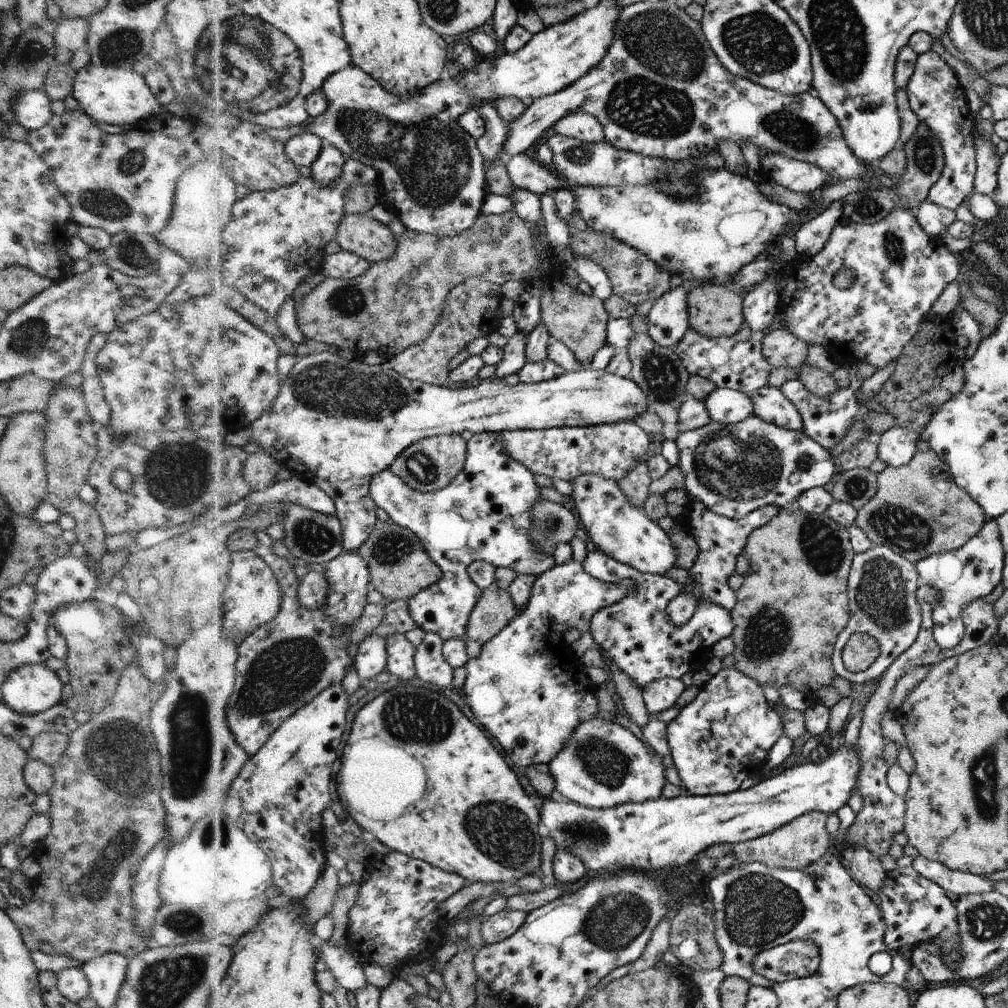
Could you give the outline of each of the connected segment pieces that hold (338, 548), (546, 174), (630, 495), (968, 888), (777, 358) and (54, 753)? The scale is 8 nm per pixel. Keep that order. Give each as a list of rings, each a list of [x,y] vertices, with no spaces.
[[[295,503],[284,504],[287,508],[284,542],[297,559],[304,560],[313,567],[331,562],[345,552],[343,523],[338,516],[326,515]]]
[[[524,153],[506,158],[504,164],[511,184],[516,189],[542,196],[546,190],[555,192],[558,186],[563,186],[562,179],[558,180],[557,174],[552,174],[548,166],[540,166]]]
[[[645,456],[622,481],[617,483],[627,500],[631,502],[631,506],[640,510],[644,510],[644,506],[646,506],[653,482],[648,475],[647,460],[648,456]]]
[[[919,855],[911,865],[918,874],[956,895],[983,894],[993,891],[995,882],[965,871],[952,871],[946,865]]]
[[[788,329],[762,335],[761,349],[771,369],[802,367],[808,354],[808,344]]]
[[[44,732],[33,738],[28,750],[29,759],[37,759],[54,767],[69,746],[69,736],[61,733]]]

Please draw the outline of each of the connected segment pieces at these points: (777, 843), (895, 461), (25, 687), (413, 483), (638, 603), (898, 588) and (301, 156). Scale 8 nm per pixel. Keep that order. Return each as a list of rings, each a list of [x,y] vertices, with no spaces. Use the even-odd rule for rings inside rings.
[[[813,811],[798,819],[792,820],[784,827],[778,828],[771,834],[751,839],[732,846],[733,852],[741,863],[760,862],[771,867],[803,870],[818,861],[824,852],[830,848],[827,816],[825,813]]]
[[[894,426],[881,436],[875,437],[879,446],[878,459],[888,467],[907,466],[917,454],[917,445],[921,438],[922,433]]]
[[[44,663],[23,665],[8,674],[1,687],[2,702],[19,714],[39,714],[61,703],[63,685],[56,673]]]
[[[448,434],[428,438],[414,444],[396,460],[392,471],[404,478],[411,488],[422,493],[434,493],[450,486],[463,472],[466,457],[466,442],[458,434]]]
[[[598,548],[588,553],[582,564],[586,573],[604,583],[630,580],[636,584],[622,599],[599,609],[592,616],[589,630],[609,662],[640,689],[667,677],[680,679],[688,672],[690,662],[704,652],[710,652],[714,644],[722,638],[732,637],[735,632],[731,612],[703,594],[700,594],[702,599],[697,602],[691,620],[685,626],[672,625],[667,618],[667,605],[683,594],[683,586],[672,578],[639,572]]]
[[[886,545],[873,546],[856,556],[850,573],[850,582],[847,584],[851,619],[843,632],[840,632],[831,659],[834,662],[835,675],[849,681],[852,686],[880,679],[886,670],[915,644],[923,623],[922,608],[920,600],[917,599],[917,592],[922,584],[919,579],[916,564]],[[855,632],[874,637],[880,645],[880,656],[865,672],[848,672],[841,658],[845,644]]]
[[[308,131],[287,142],[287,154],[300,167],[313,167],[323,155],[326,142],[314,132]]]

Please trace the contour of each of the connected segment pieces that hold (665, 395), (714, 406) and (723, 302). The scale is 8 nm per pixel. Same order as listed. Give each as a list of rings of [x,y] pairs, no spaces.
[[[634,314],[631,317],[631,324],[635,329],[635,336],[626,352],[633,364],[632,381],[643,390],[644,397],[647,398],[647,410],[654,412],[662,420],[662,433],[666,439],[676,441],[680,434],[677,428],[679,411],[684,403],[684,395],[687,393],[686,388],[691,375],[673,349],[660,347],[650,339],[645,316]]]
[[[727,387],[715,389],[704,402],[711,421],[726,425],[747,420],[755,410],[750,394]]]
[[[702,283],[689,292],[690,324],[706,337],[732,337],[745,326],[743,298],[724,285]]]

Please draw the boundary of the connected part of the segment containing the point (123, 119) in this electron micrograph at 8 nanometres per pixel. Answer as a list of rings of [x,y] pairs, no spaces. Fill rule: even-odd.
[[[89,64],[76,74],[71,96],[78,101],[80,110],[95,123],[138,126],[160,113],[161,103],[146,85],[145,76],[133,69]]]

